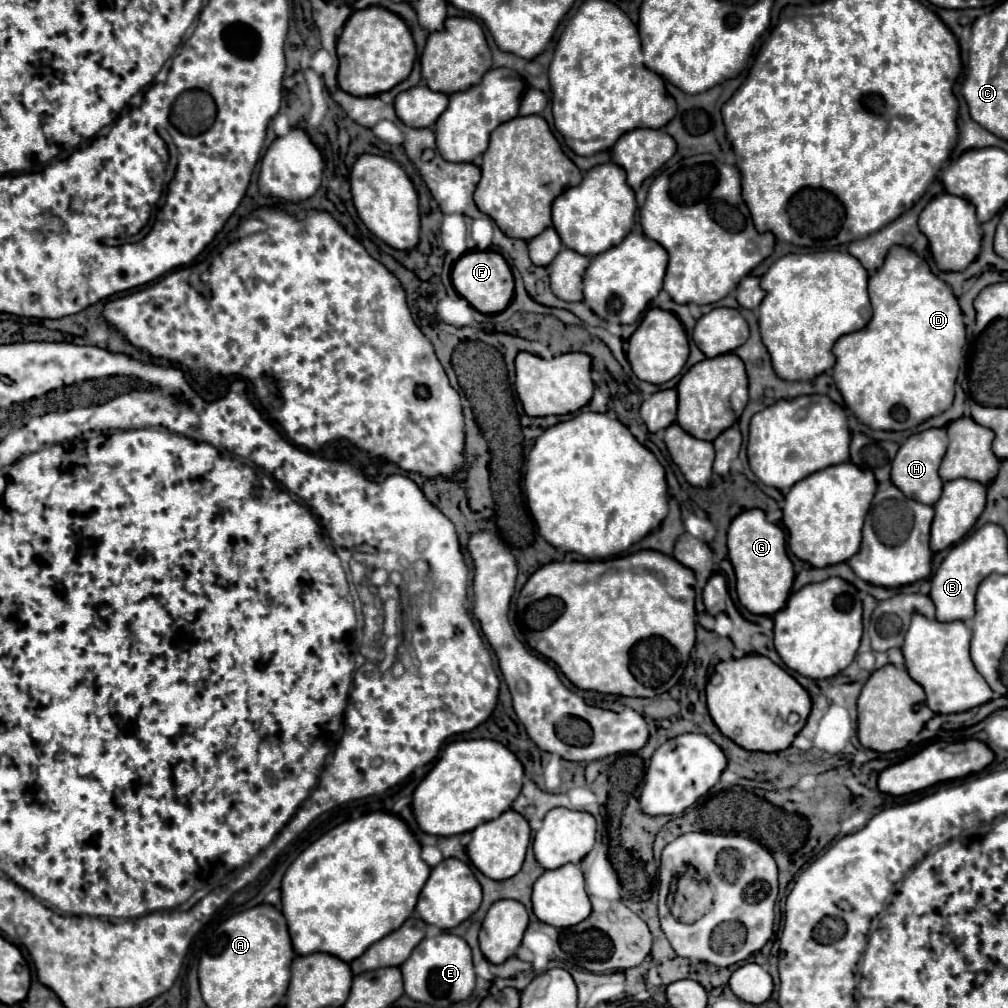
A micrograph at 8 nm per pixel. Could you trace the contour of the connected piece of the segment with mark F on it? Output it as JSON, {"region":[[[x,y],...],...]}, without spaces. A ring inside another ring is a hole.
{"region":[[[467,251],[451,271],[451,281],[457,293],[471,303],[479,313],[493,315],[503,311],[513,297],[513,273],[507,261],[495,251]]]}

